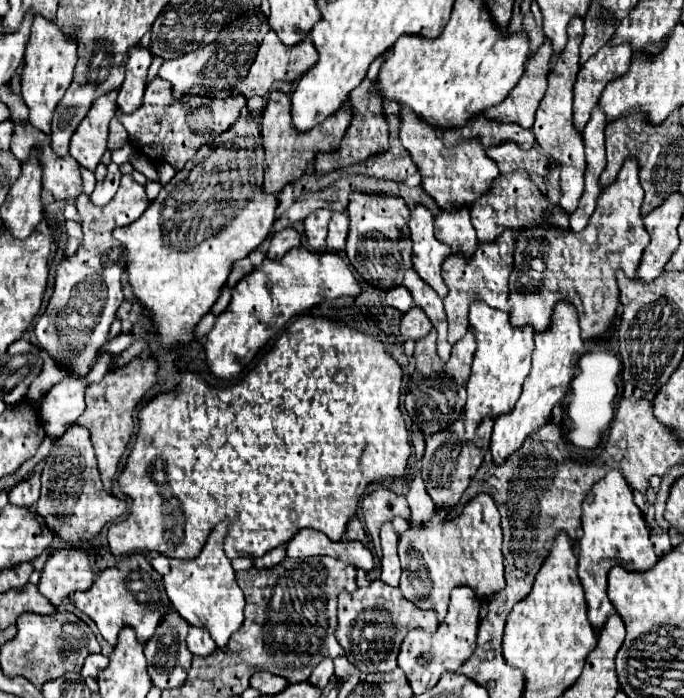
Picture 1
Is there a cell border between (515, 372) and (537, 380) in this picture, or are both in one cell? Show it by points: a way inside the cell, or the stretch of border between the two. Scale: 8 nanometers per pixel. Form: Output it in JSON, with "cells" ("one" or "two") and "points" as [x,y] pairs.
{"cells":"two","points":[[494,420],[514,410],[515,404],[520,398],[522,385],[531,371],[535,334]]}

